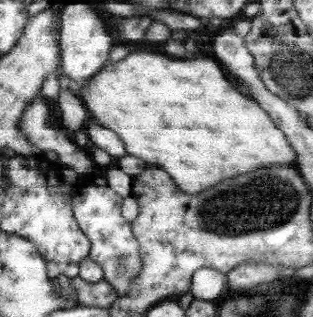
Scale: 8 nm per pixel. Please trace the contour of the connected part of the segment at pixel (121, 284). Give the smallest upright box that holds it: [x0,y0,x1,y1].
[73,177,144,297]

